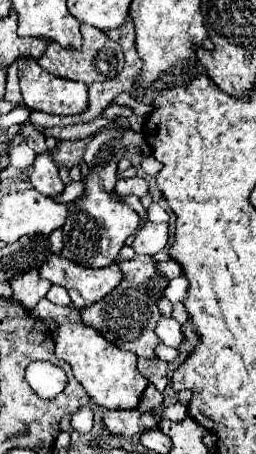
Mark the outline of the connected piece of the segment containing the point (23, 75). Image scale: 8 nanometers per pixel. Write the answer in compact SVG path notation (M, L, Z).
M33 57L19 59L19 85L21 85L21 93L23 93L23 103L31 111L43 111L49 115L77 115L77 113L87 111L87 107L89 107L87 105L87 85L51 77L51 73L41 69Z

